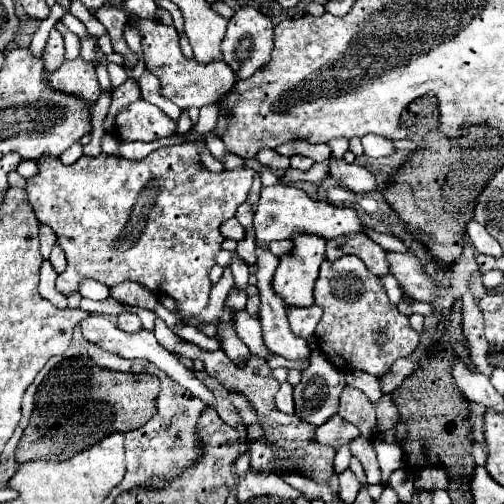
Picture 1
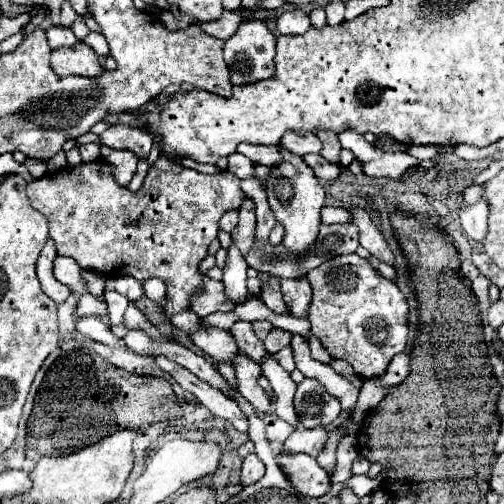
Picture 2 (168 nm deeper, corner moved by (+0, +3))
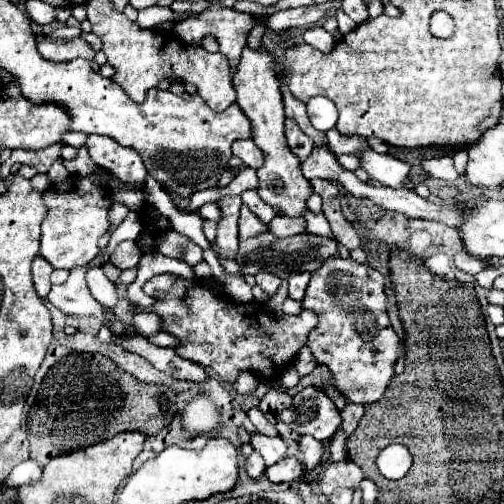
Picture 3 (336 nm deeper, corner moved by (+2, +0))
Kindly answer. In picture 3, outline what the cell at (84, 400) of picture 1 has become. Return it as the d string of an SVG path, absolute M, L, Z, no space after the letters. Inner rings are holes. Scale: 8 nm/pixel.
M55 331L47 355L35 375L35 401L27 415L31 459L45 465L51 457L83 449L121 431L157 435L177 413L175 391L163 385L149 385L117 367L101 353L75 353L73 335Z

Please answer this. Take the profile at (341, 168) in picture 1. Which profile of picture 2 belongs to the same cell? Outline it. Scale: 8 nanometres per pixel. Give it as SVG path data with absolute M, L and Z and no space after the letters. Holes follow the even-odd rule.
M317 132L319 140L323 142L323 150L321 150L321 156L333 164L339 164L339 154L341 154L341 144L339 144L339 138L337 134L333 132Z

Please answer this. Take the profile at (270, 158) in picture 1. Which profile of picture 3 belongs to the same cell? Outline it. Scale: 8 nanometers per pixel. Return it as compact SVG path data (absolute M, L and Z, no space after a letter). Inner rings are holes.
M253 139L235 141L233 143L233 155L237 155L247 167L253 167L253 169L257 169L261 163L261 151L259 151L259 147L255 147Z

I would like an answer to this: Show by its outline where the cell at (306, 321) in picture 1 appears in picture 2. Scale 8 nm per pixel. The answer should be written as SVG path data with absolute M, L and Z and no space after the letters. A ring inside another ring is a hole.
M303 278L281 280L281 292L283 292L283 300L285 300L287 308L291 310L291 314L297 318L307 318L309 306L313 300L309 282L305 282Z

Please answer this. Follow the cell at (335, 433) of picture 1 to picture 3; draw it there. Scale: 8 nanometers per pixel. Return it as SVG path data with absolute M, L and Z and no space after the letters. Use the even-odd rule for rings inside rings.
M285 457L279 463L275 463L273 467L269 467L265 471L265 475L275 485L277 483L291 483L303 475L303 467L301 467L301 461L297 457Z

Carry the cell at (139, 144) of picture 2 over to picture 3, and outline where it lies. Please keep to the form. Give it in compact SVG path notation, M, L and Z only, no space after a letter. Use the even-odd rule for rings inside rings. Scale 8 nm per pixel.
M89 135L85 143L89 157L103 169L107 169L117 181L127 185L145 185L147 171L137 151L119 147L113 139L103 135Z

